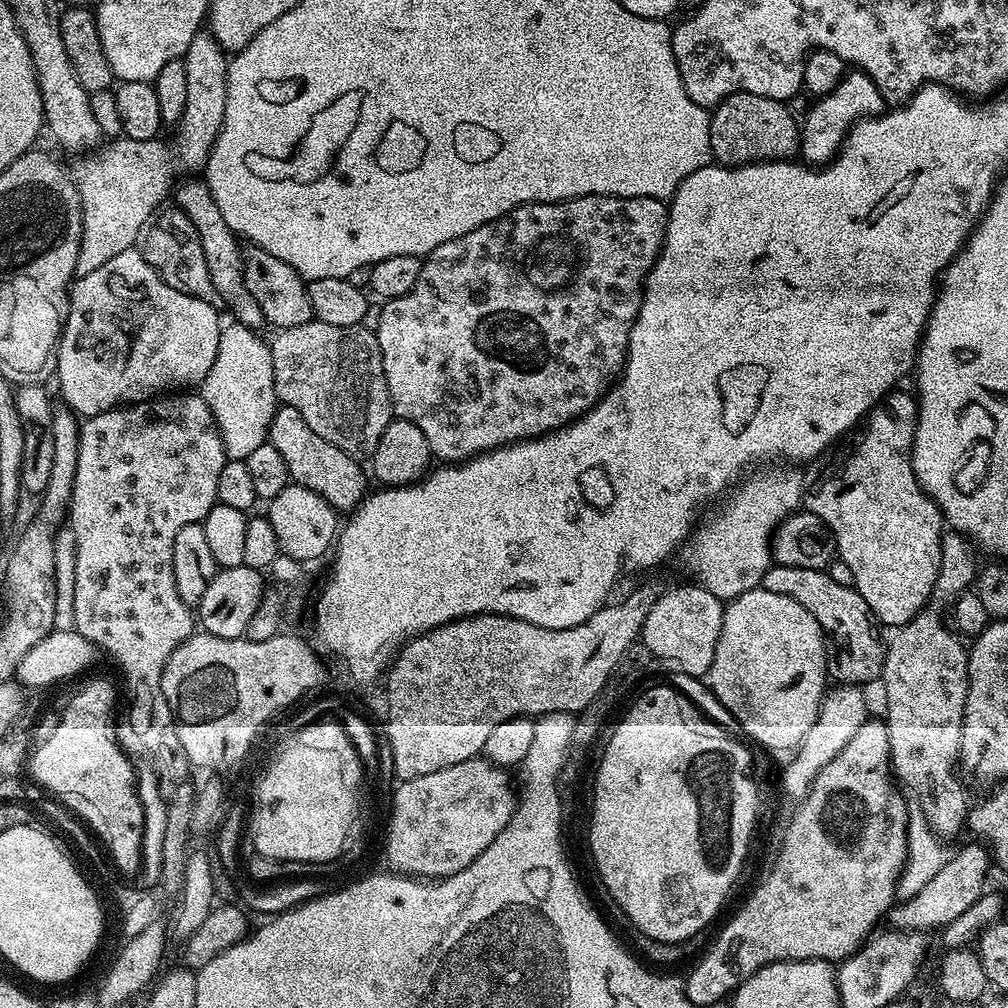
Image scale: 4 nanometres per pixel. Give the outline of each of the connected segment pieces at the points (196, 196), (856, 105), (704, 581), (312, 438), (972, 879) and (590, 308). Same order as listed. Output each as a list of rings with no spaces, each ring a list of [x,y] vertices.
[[[200,178],[185,179],[175,189],[174,200],[175,196],[175,207],[184,212],[186,218],[194,222],[194,230],[198,230],[198,238],[202,242],[202,258],[206,258],[206,270],[210,270],[210,278],[218,289],[221,301],[232,308],[233,319],[237,323],[255,329],[261,327],[264,324],[264,315],[258,302],[250,294],[250,286],[246,286],[241,241],[236,233],[230,230],[230,226],[226,226],[226,218],[222,218],[222,210],[218,210],[218,202],[214,202],[214,194],[210,194],[207,183]]]
[[[863,70],[845,71],[842,82],[832,92],[819,97],[815,103],[816,105],[805,114],[804,120],[802,116],[800,124],[799,155],[812,166],[823,166],[836,158],[857,120],[883,116],[886,111],[886,102],[878,86],[874,86],[874,82]]]
[[[772,466],[767,470],[753,471],[751,475],[723,501],[723,503],[725,502],[724,509],[722,509],[717,516],[710,517],[704,525],[701,523],[699,527],[691,533],[687,543],[683,545],[682,553],[684,552],[685,566],[697,576],[693,577],[695,577],[703,587],[708,588],[710,594],[714,594],[718,599],[727,602],[733,600],[734,597],[742,594],[746,590],[760,587],[760,580],[766,574],[766,570],[772,567],[774,563],[772,558],[772,533],[776,531],[777,526],[782,520],[791,516],[802,504],[800,495],[804,489],[804,477],[799,471],[795,472],[792,468],[795,467]]]
[[[277,407],[268,427],[267,443],[272,444],[278,454],[282,454],[289,477],[295,483],[319,492],[331,508],[352,510],[364,499],[366,487],[364,488],[364,472],[360,469],[361,461],[346,454],[346,450],[338,450],[338,446],[326,442],[326,438],[314,434],[314,430],[306,426],[306,418],[302,418],[298,410]]]
[[[971,842],[961,852],[953,851],[947,862],[922,886],[918,894],[910,899],[897,903],[891,909],[890,921],[893,929],[907,929],[910,932],[924,932],[928,928],[943,929],[944,925],[954,922],[958,914],[970,910],[974,902],[986,891],[984,883],[988,880],[988,864],[990,868],[990,853],[987,847]]]
[[[579,196],[573,200],[557,200],[555,204],[524,204],[520,208],[510,210],[502,218],[486,222],[477,228],[471,228],[466,234],[462,234],[458,238],[450,238],[446,242],[437,244],[433,252],[428,253],[426,259],[420,265],[420,277],[414,286],[414,290],[410,290],[410,294],[399,296],[393,300],[387,301],[381,310],[381,322],[376,329],[376,341],[380,347],[382,354],[382,366],[386,374],[386,386],[388,393],[392,399],[393,413],[399,419],[406,422],[414,422],[414,426],[418,426],[418,430],[422,430],[422,434],[428,443],[429,453],[433,457],[436,456],[440,462],[463,462],[471,456],[478,456],[482,452],[489,452],[495,448],[500,448],[503,444],[514,444],[518,440],[531,440],[533,436],[546,436],[556,429],[571,424],[574,420],[579,420],[585,412],[591,410],[597,402],[599,402],[604,393],[608,391],[614,378],[619,377],[624,360],[628,357],[628,343],[630,342],[630,330],[634,326],[634,322],[638,318],[638,310],[640,304],[644,300],[644,282],[648,279],[648,272],[656,265],[656,259],[660,253],[660,248],[664,244],[664,235],[668,229],[668,204],[662,200],[654,198],[626,198],[625,196]]]

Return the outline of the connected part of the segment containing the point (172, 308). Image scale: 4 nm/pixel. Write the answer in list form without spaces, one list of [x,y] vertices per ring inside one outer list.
[[[135,247],[122,250],[122,254],[110,258],[98,270],[90,270],[90,274],[79,277],[71,285],[68,319],[64,321],[64,332],[56,349],[54,373],[54,380],[60,383],[64,395],[63,403],[77,417],[87,418],[173,390],[195,389],[204,383],[214,364],[214,354],[218,354],[222,319],[216,311],[213,305],[174,290],[146,262],[143,251]]]

